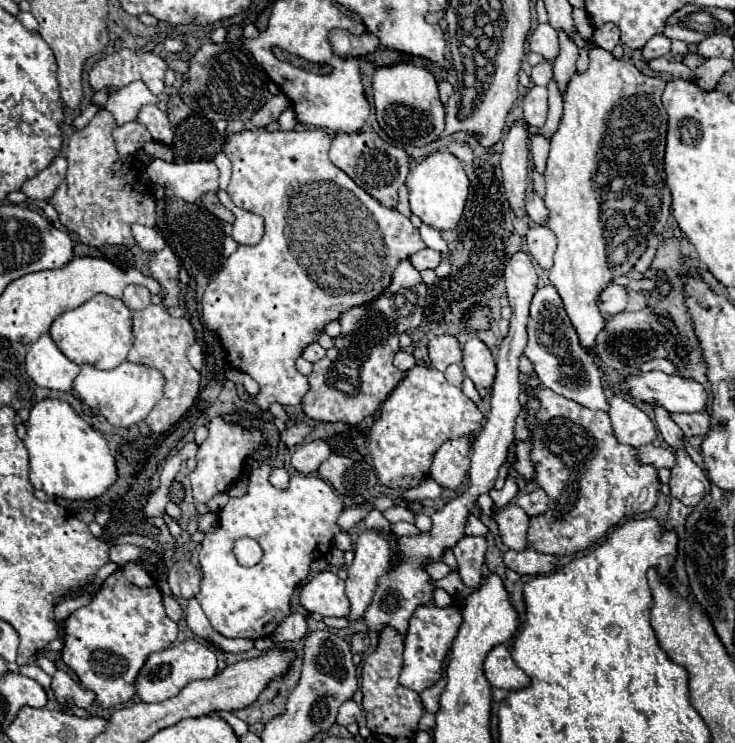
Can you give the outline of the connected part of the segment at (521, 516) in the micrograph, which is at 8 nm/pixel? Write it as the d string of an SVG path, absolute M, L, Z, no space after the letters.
M508 504L498 512L490 512L488 514L492 520L496 520L500 534L502 534L502 542L512 548L512 550L526 550L528 548L528 540L526 540L526 532L528 532L528 514L516 506L516 504Z

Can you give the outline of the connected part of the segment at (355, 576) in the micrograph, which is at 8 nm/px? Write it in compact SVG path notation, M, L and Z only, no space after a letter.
M364 530L358 536L354 562L348 568L346 578L346 596L350 600L348 620L360 620L366 608L372 602L374 590L378 586L378 578L386 574L390 564L392 542L384 534L376 530Z

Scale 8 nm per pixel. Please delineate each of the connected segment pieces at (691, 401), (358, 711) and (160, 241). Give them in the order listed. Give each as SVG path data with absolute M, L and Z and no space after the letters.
M658 370L626 376L622 390L650 406L654 400L668 412L702 412L708 404L708 394L700 382Z
M348 700L348 702L344 702L342 706L340 706L340 710L338 710L338 724L340 726L348 726L348 724L352 724L352 722L358 722L360 720L360 716L362 716L362 708L354 702L354 700Z
M134 224L134 226L132 226L132 234L134 234L134 238L136 238L136 244L138 244L144 252L152 252L152 254L156 254L158 250L166 248L166 240L164 240L164 236L162 236L158 230L150 228L150 226Z

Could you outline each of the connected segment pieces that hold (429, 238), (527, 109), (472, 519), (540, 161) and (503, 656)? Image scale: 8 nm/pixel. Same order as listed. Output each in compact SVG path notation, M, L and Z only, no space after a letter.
M426 224L420 226L420 234L422 234L422 240L426 242L428 248L434 248L434 250L440 250L441 253L447 254L449 249L446 240L442 238L442 234L436 230L436 228L430 228Z
M534 86L524 96L524 120L530 128L542 128L548 112L548 92L544 86Z
M470 513L465 527L465 534L468 536L485 537L488 531L488 528L482 523L479 517Z
M538 134L538 136L532 136L530 140L532 140L532 164L542 172L550 150L550 138L542 138L542 134Z
M496 646L490 650L484 662L484 674L494 688L502 690L522 690L530 684L530 678L516 666L506 646Z

